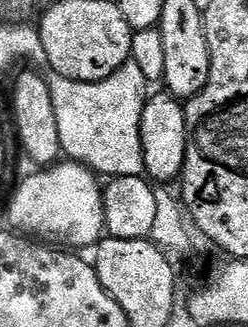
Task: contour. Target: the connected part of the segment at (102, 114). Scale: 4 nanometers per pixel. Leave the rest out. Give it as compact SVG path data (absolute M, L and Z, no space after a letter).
M129 61L122 64L113 75L97 83L74 81L55 73L49 74L47 81L50 97L54 101L54 117L58 117L60 149L69 160L83 163L89 171L100 177L144 175L140 122L142 109L150 94L150 84L146 77L142 77L142 69L138 69L136 63Z

